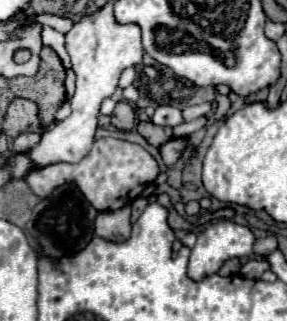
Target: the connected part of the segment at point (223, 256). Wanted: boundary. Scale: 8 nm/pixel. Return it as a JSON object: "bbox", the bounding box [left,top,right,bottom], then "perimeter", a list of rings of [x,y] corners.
{"bbox":[187,221,253,281],"perimeter":[[[219,221],[207,227],[191,249],[187,275],[193,281],[201,281],[219,271],[219,267],[233,257],[249,257],[253,249],[253,233],[237,223]]]}

